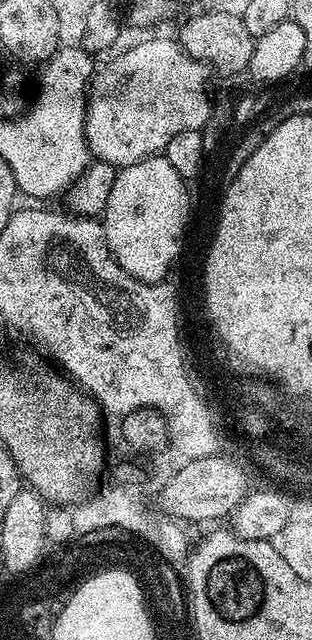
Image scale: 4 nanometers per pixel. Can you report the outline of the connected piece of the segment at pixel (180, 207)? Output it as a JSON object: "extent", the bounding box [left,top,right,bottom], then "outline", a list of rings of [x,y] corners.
{"extent":[102,154,194,284],"outline":[[[163,154],[147,156],[117,171],[110,198],[106,198],[102,223],[108,249],[126,274],[147,284],[156,284],[156,278],[163,275],[180,244],[181,228],[194,216],[188,188]]]}

